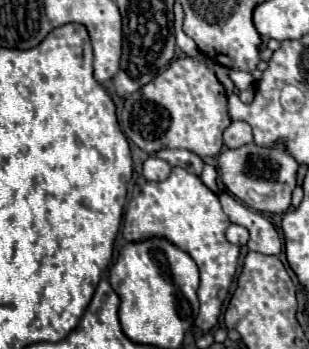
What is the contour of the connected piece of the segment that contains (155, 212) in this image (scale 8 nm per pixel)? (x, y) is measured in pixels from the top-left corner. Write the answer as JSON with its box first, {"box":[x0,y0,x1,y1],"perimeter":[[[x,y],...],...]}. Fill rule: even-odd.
{"box":[122,167,240,331],"perimeter":[[[174,167],[166,181],[136,185],[124,215],[122,235],[126,241],[140,241],[144,237],[168,237],[168,241],[184,249],[198,263],[200,315],[196,317],[196,325],[202,331],[210,331],[218,323],[238,265],[240,247],[228,243],[224,237],[228,225],[230,221],[222,211],[218,197],[202,183],[200,177],[180,167]]]}

